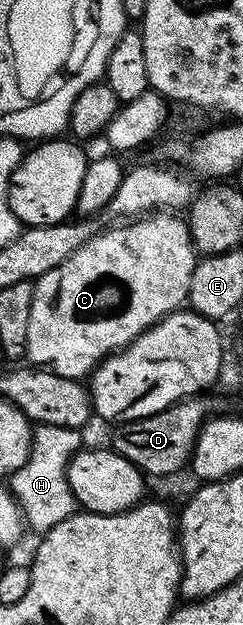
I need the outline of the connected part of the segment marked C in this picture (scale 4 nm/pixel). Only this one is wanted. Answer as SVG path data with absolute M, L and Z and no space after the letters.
M157 209L143 217L136 217L131 221L121 222L124 223L121 227L112 227L109 231L101 230L93 235L91 239L86 240L74 253L70 253L70 257L66 257L66 261L62 261L62 265L50 269L50 273L42 273L42 277L35 280L32 288L30 329L26 329L27 362L38 368L48 368L49 371L60 374L62 377L79 381L83 380L85 377L91 376L92 372L96 370L96 366L100 364L100 360L108 358L114 351L127 347L143 331L153 327L164 315L169 315L171 311L183 308L188 298L191 274L194 273L198 262L198 252L192 246L192 234L188 231L187 222L181 216L179 219L176 215L179 214L173 213L168 209Z

